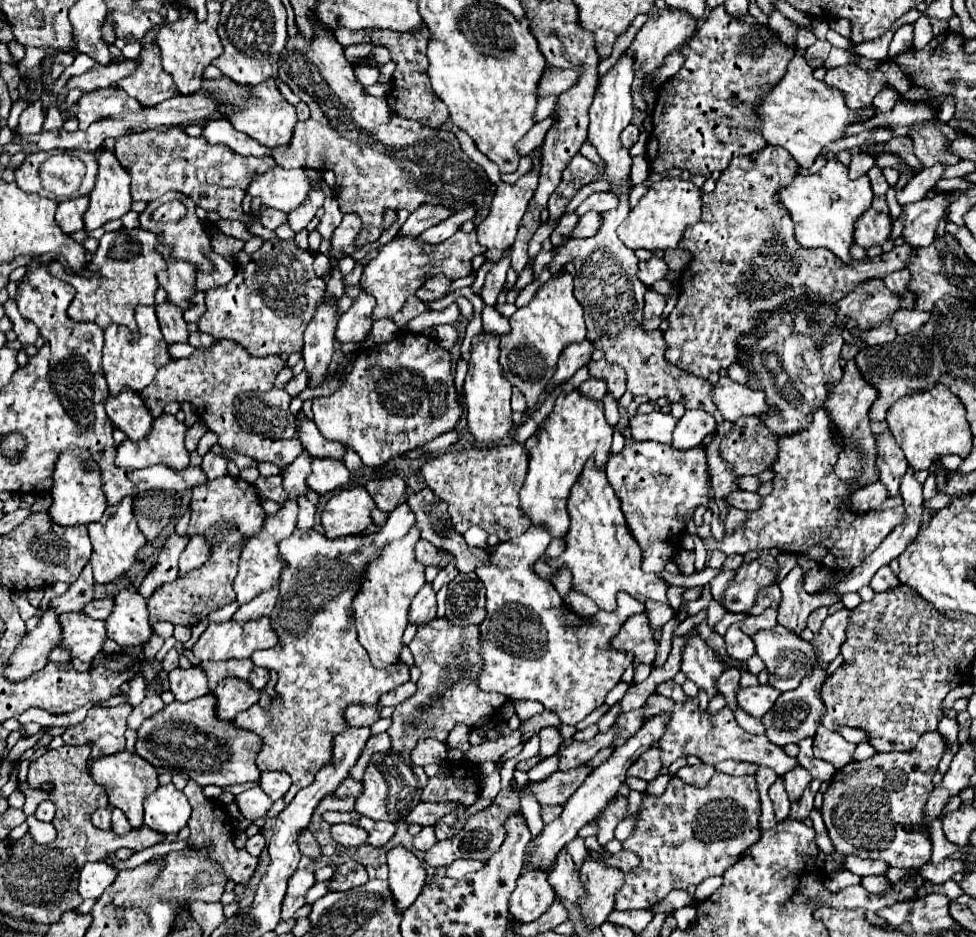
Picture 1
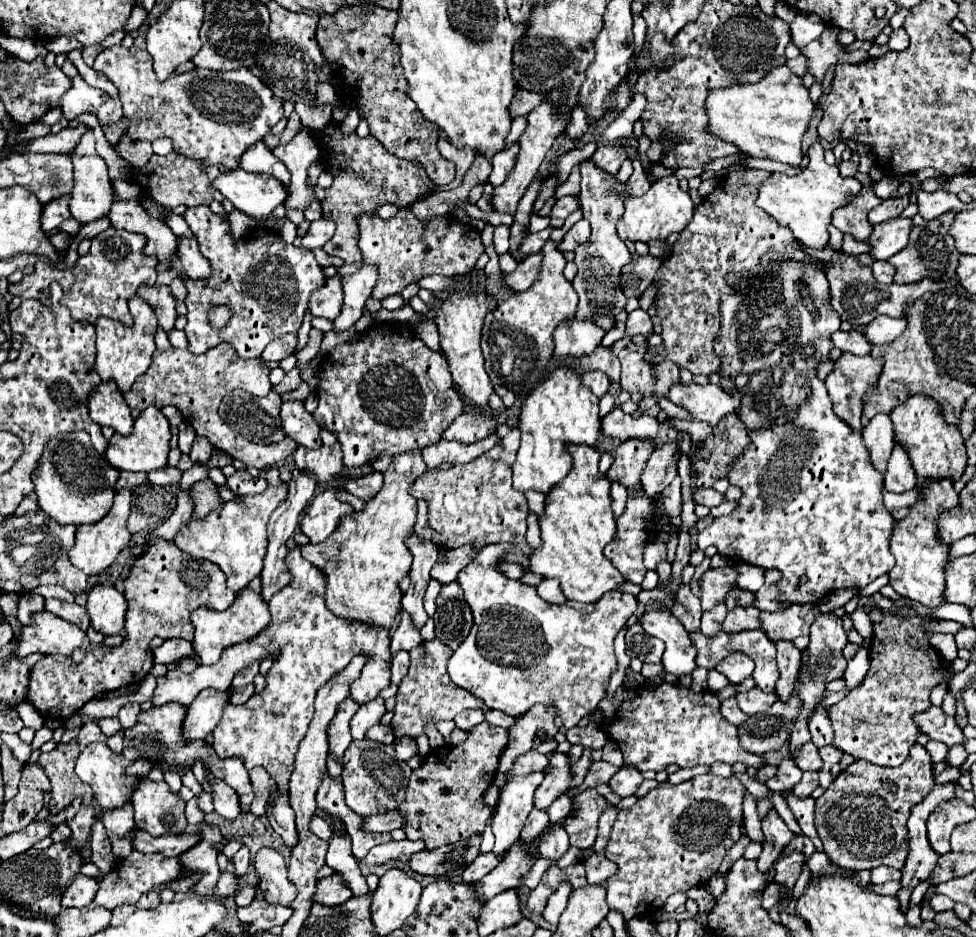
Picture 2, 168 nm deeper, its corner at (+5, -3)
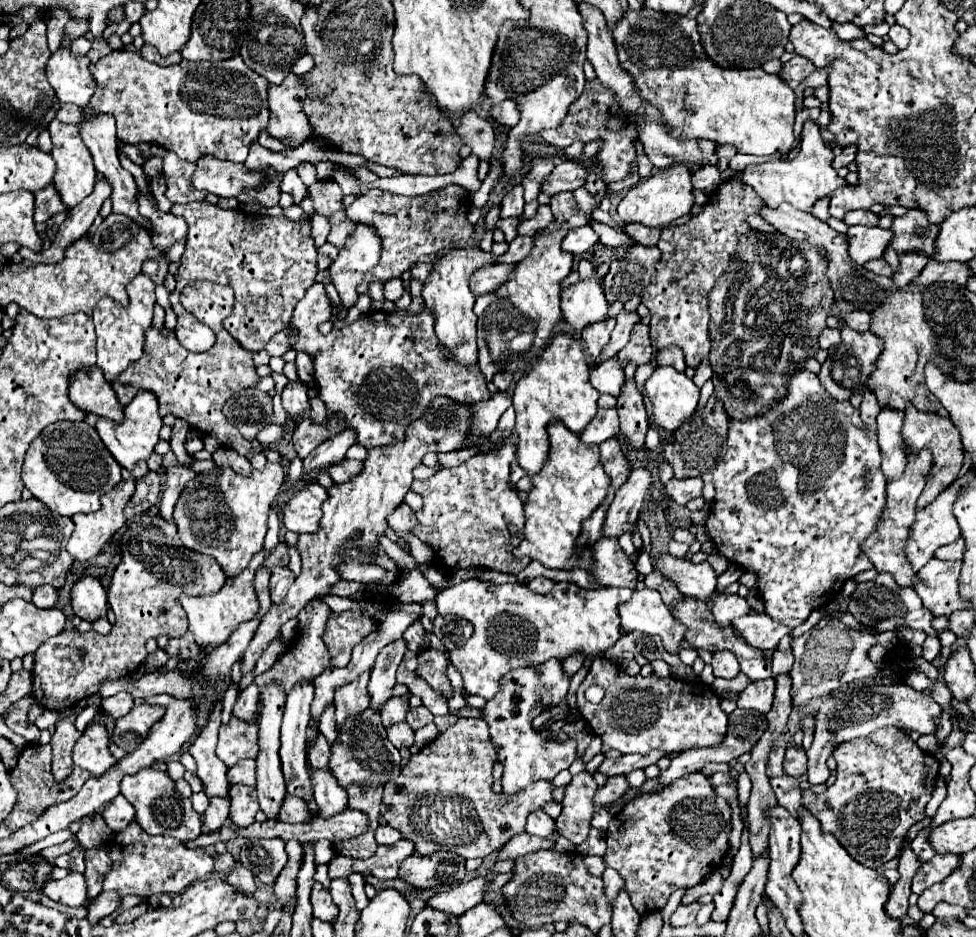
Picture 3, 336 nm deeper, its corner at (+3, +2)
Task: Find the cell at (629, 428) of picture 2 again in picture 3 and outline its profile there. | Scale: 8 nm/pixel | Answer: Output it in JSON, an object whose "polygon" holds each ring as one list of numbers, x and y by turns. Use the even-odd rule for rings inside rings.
{"polygon":[[598,409,596,417,586,425,586,429,578,435,584,443,600,445,602,441,618,435,618,415,616,409]]}

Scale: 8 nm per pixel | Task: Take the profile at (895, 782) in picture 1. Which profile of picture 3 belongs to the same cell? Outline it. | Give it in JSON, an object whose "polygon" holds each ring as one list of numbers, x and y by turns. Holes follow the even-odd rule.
{"polygon":[[893,726,838,745,834,759,838,763,836,783,818,795,806,789,802,805,822,823,826,833,834,833,858,863,878,869,896,857,908,829,926,817,924,807,932,797,940,763,922,751,906,731]]}

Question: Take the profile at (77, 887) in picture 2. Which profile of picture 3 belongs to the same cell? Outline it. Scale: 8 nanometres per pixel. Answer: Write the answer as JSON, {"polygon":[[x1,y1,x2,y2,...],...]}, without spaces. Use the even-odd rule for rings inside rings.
{"polygon":[[70,873,60,881,46,881,42,893,46,893,46,897,50,897,52,901,58,901,70,907,80,907,86,903,84,875]]}

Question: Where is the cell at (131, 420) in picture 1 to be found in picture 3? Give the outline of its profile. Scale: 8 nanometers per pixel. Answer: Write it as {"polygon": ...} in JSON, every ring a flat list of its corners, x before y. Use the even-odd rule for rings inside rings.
{"polygon":[[96,365,78,369,72,375,68,385,68,397,78,409,86,413,96,413,116,423,124,419,124,407,118,403,114,389]]}

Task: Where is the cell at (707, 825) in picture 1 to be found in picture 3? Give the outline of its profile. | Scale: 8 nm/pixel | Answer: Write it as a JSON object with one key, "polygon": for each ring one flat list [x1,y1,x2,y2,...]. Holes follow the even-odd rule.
{"polygon":[[690,773,660,793,644,793,610,819,604,861,620,873,640,915,660,911,680,887,694,887,716,871,728,851,730,807,710,787,708,777]]}

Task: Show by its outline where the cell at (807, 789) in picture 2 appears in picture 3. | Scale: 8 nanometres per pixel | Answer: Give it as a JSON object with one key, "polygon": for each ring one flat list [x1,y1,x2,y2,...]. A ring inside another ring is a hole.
{"polygon":[[854,681,854,685,846,685,846,689,838,689,838,693,830,693,818,707,814,719,814,741,812,747,806,751,808,757,808,783,810,785,820,785,826,783,830,777,830,771,826,767,826,759,830,753,836,749,836,745,856,739,856,737,866,737,872,731,880,727,898,727,904,731,918,731,920,735,924,733,934,733,936,731,936,719,940,717,942,707,908,687,906,683,902,685,892,685,892,687,882,687,882,685,870,685,868,681]]}

